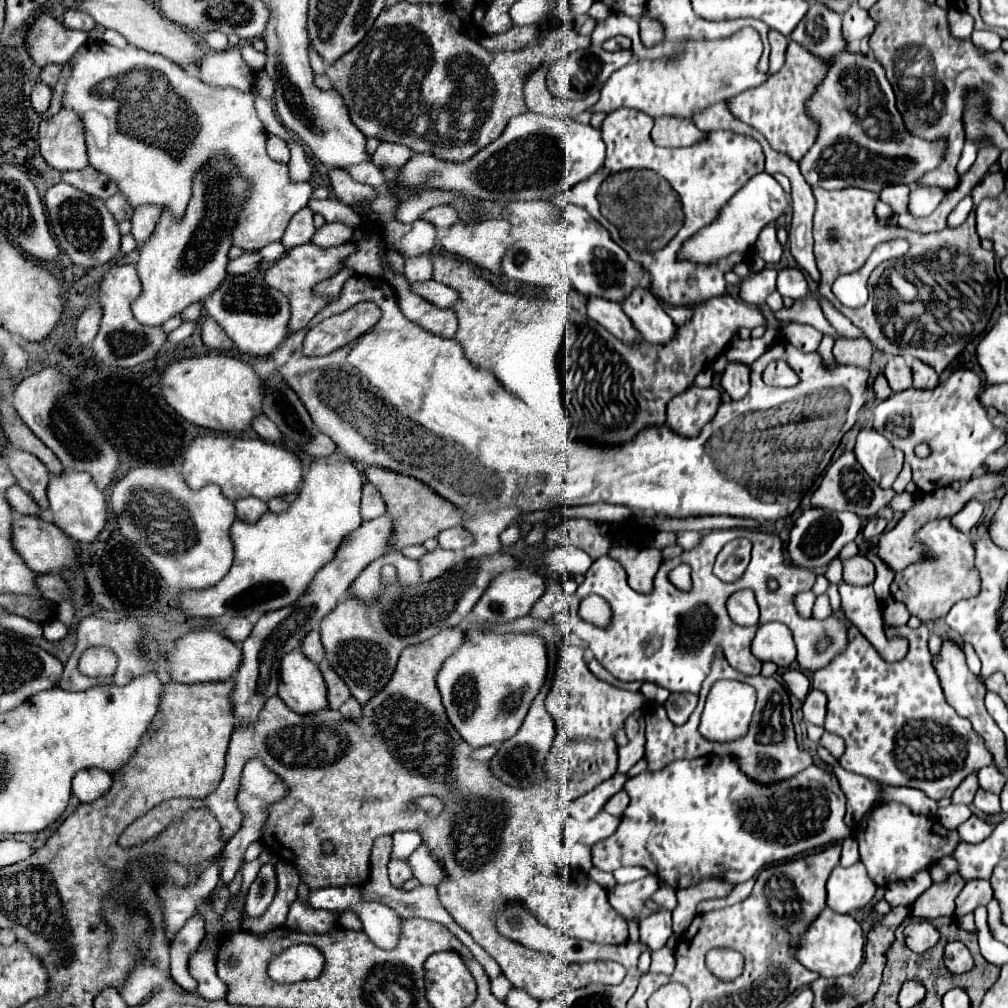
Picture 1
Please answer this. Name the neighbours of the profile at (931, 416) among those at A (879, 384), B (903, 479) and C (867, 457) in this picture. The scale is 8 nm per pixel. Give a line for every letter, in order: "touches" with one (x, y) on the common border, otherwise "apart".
A: touches (885, 398)
B: touches (911, 470)
C: touches (889, 441)

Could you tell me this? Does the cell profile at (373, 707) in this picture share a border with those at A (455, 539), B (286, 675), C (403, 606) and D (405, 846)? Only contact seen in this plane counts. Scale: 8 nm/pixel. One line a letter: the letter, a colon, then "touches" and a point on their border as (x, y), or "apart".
A: apart
B: touches (296, 711)
C: touches (399, 656)
D: touches (409, 831)

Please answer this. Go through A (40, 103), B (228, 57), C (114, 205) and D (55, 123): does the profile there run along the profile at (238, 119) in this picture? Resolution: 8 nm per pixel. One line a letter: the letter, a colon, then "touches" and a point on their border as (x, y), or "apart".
A: touches (46, 85)
B: touches (218, 88)
C: touches (125, 200)
D: touches (83, 129)

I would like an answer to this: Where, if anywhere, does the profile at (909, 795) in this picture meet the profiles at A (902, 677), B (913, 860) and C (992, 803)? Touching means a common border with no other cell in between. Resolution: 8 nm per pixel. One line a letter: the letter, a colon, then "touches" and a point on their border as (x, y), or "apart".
A: touches (912, 787)
B: touches (907, 807)
C: apart

